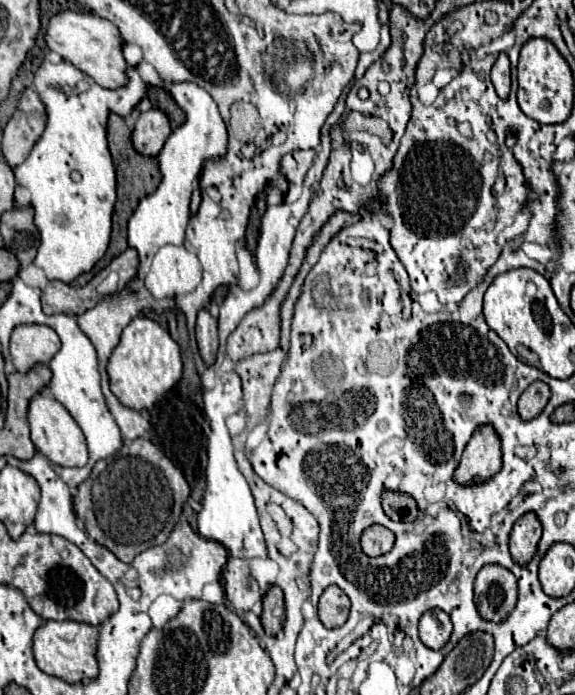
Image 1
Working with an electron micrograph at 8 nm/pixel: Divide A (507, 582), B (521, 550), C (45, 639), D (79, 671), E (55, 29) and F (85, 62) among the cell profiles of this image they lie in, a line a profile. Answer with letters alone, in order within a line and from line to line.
A
B
C D
E F

